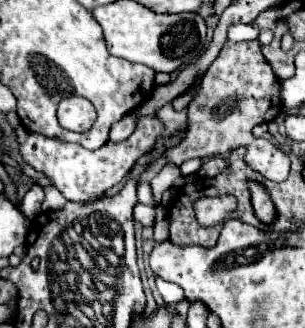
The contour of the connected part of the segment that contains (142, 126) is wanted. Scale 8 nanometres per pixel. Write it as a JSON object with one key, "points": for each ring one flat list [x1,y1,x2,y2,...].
{"points":[[138,116,138,128,132,132,128,140,118,144,108,142,98,150,86,150,78,144,52,140,42,134,28,132,24,128,16,130,24,160,36,170,44,172,52,180,52,184,66,196,66,200,74,200,74,202,82,202,92,196,104,194,104,190,118,184,136,166,136,162,154,148,154,144,158,142,160,136,164,136,164,132,166,128,158,116]]}

